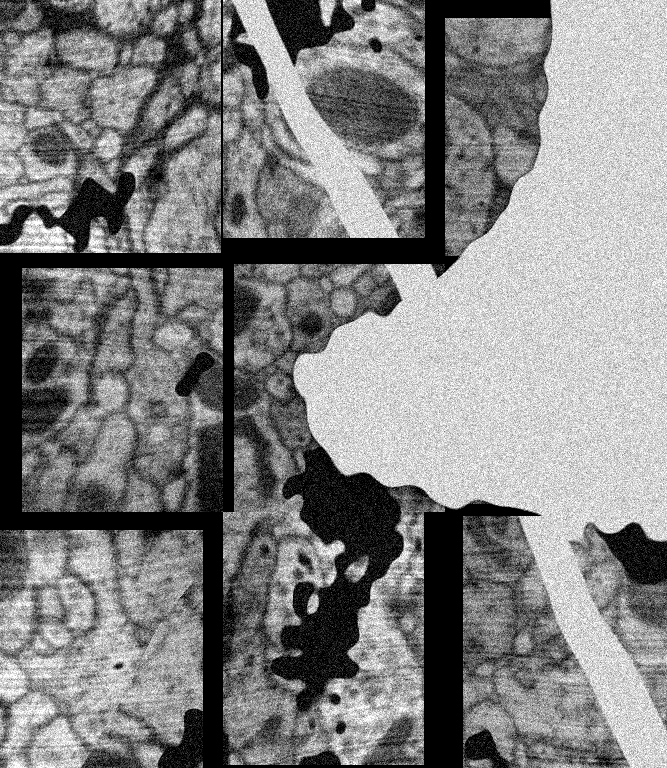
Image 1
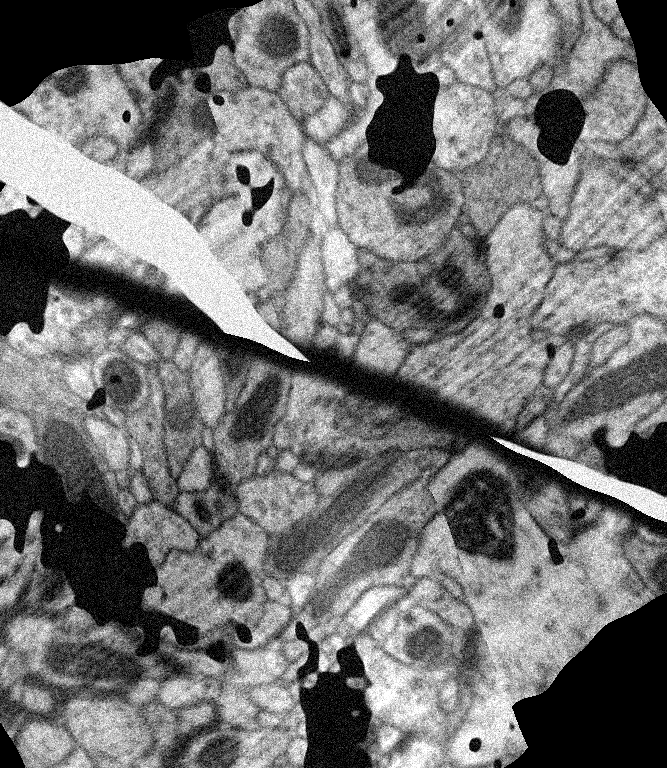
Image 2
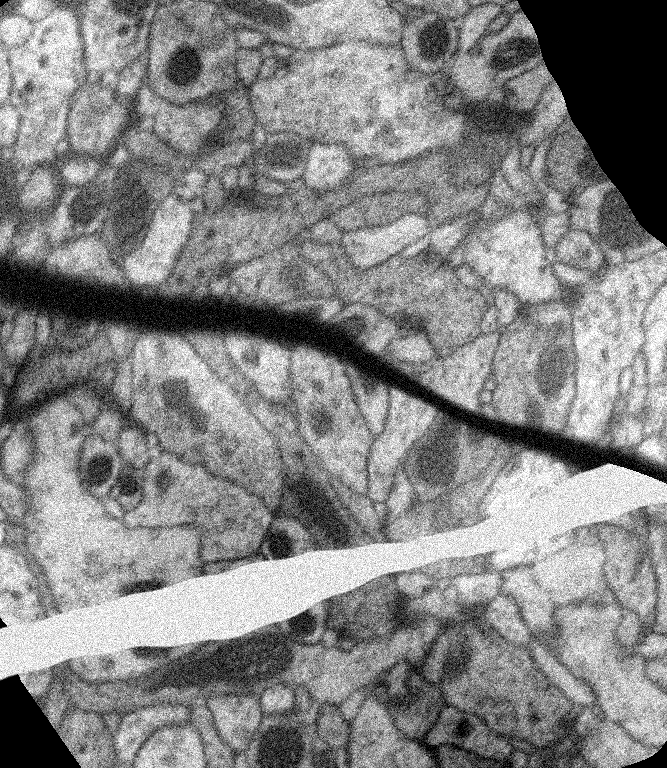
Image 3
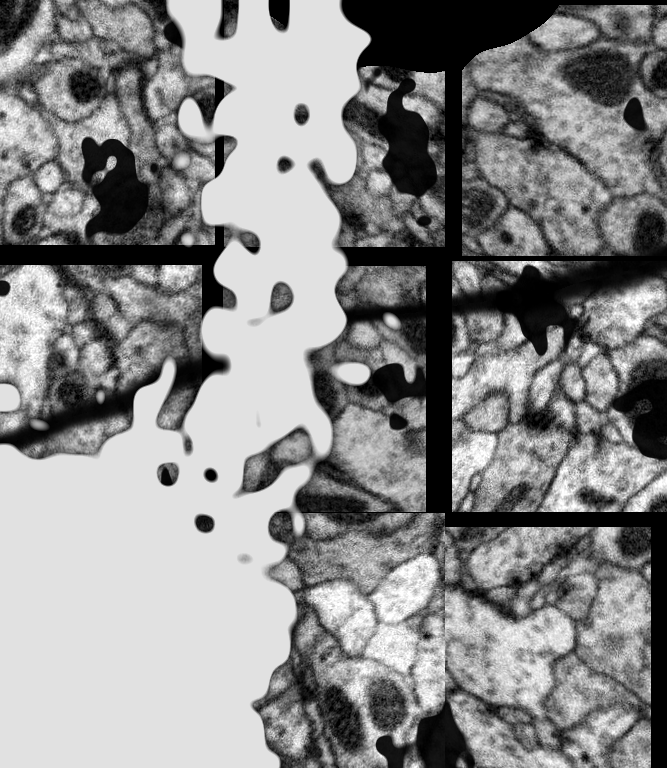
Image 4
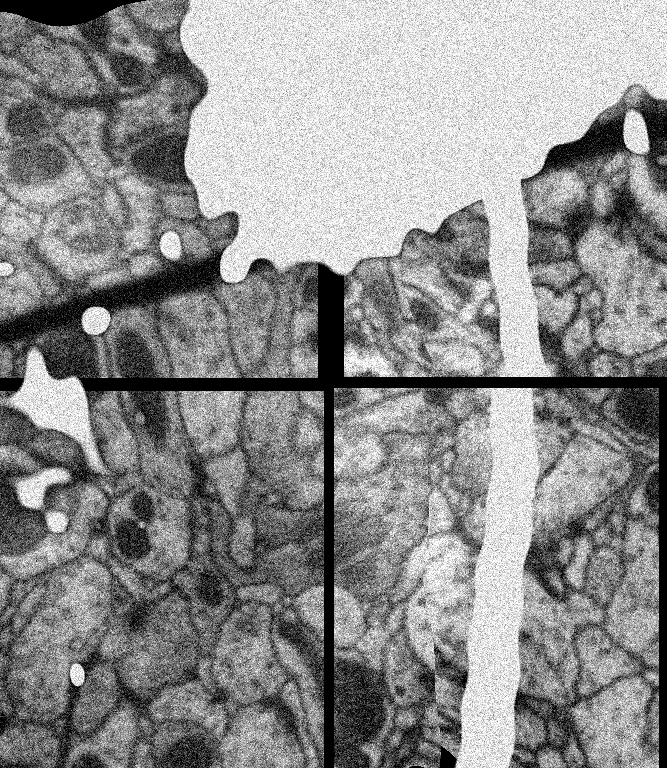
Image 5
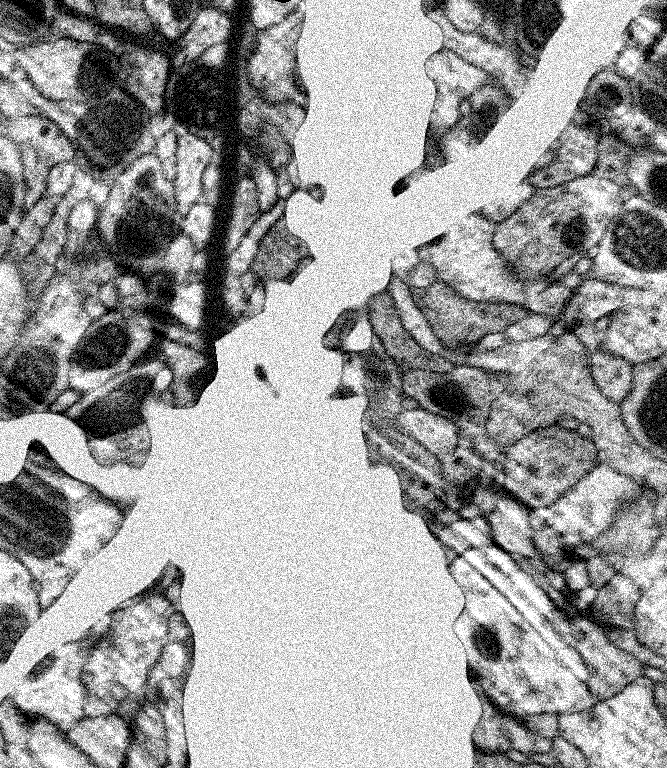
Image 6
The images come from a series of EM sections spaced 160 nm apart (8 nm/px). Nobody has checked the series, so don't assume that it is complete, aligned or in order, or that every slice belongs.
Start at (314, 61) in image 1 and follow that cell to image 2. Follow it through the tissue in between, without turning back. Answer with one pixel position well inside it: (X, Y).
(112, 444)

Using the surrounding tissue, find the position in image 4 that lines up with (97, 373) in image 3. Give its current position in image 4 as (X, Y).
(96, 300)

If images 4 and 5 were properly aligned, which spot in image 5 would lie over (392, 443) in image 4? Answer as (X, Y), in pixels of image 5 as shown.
(388, 450)

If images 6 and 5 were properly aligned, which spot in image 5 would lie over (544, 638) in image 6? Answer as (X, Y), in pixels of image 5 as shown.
(539, 618)

